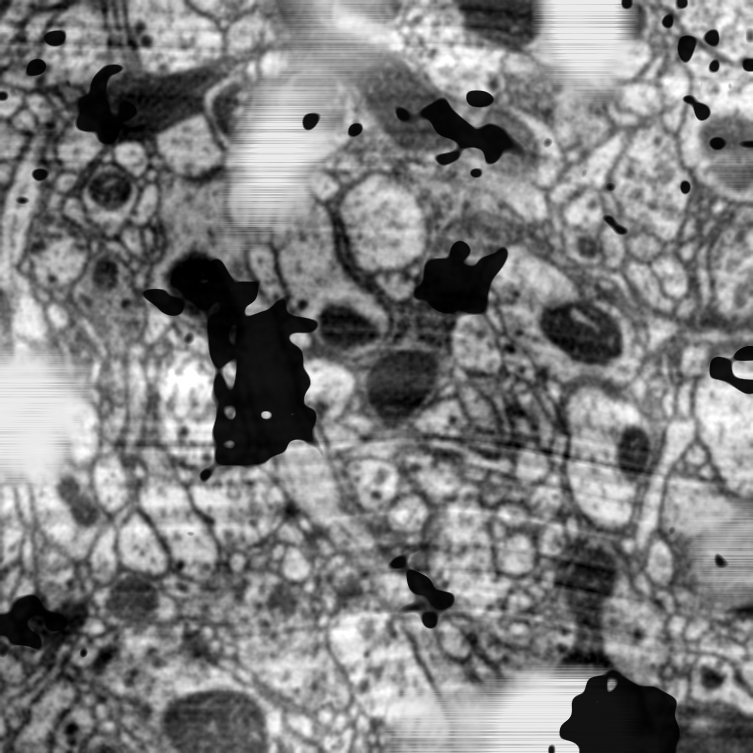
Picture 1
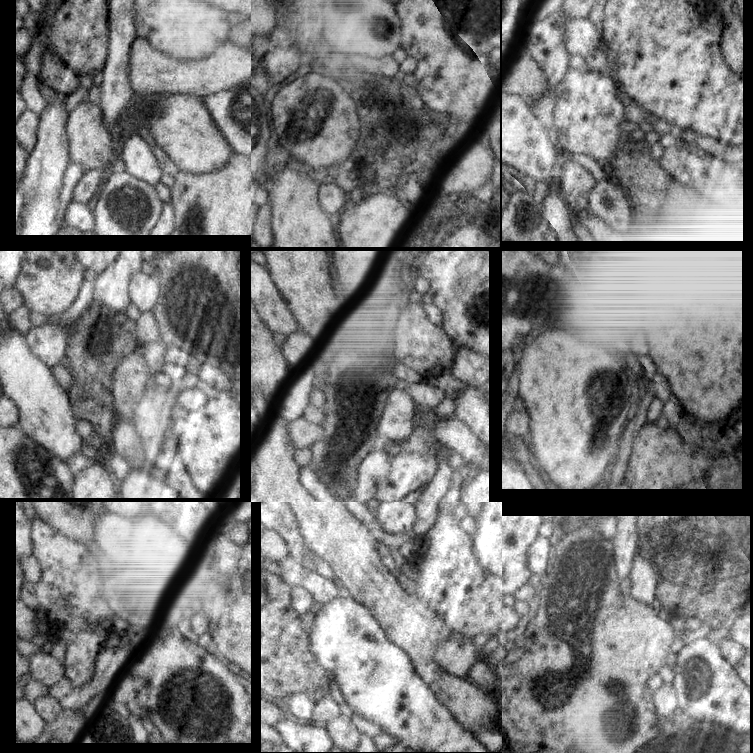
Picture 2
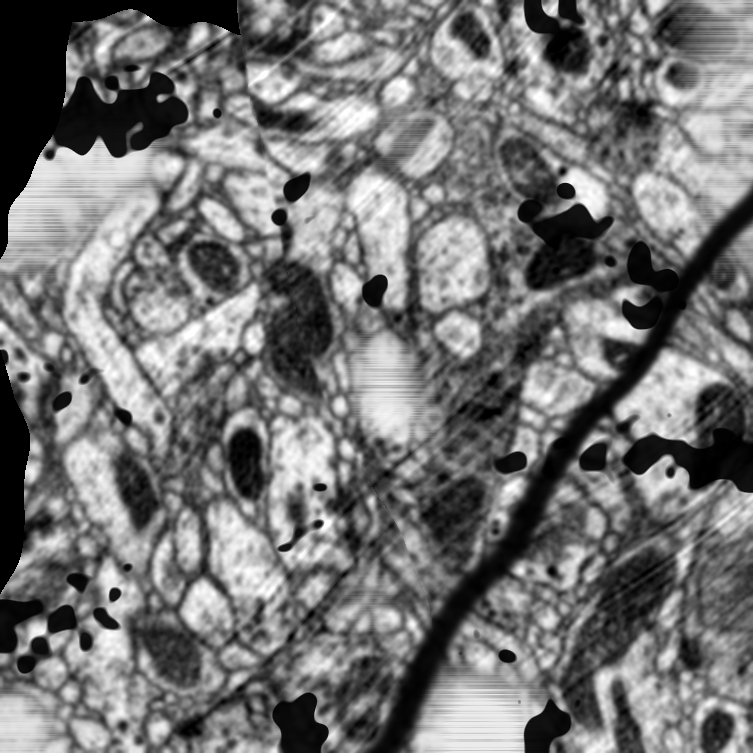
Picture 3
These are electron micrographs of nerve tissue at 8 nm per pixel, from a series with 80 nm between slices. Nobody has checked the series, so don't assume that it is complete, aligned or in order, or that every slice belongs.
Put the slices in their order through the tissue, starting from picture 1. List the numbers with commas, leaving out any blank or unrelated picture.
1, 2, 3

